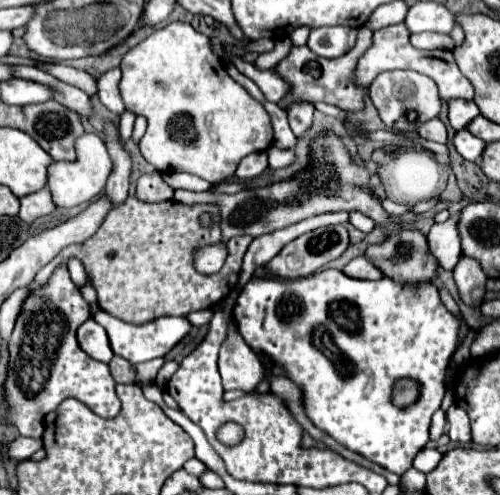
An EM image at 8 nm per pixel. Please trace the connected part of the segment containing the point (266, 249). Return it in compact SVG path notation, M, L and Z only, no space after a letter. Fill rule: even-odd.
M328 212L328 214L318 214L314 218L306 218L302 222L296 222L292 226L286 226L282 230L276 230L266 236L258 236L252 240L252 244L246 250L242 272L240 272L240 286L244 286L250 276L254 276L254 270L266 262L270 262L288 242L296 240L298 236L312 232L322 226L334 226L334 224L344 224L348 222L348 212Z

